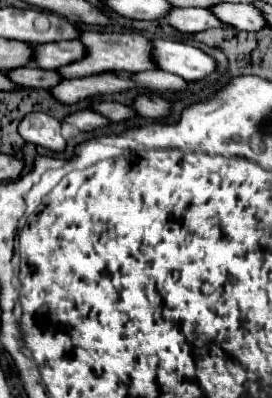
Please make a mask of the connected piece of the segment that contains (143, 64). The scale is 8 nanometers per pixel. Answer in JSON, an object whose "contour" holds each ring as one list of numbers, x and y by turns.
{"contour":[[82,30,78,38,86,46,84,58,78,62,70,62,60,66,56,72,64,78,82,78,84,74,98,74,102,70,152,70,152,44,138,32,96,32,96,30]]}

